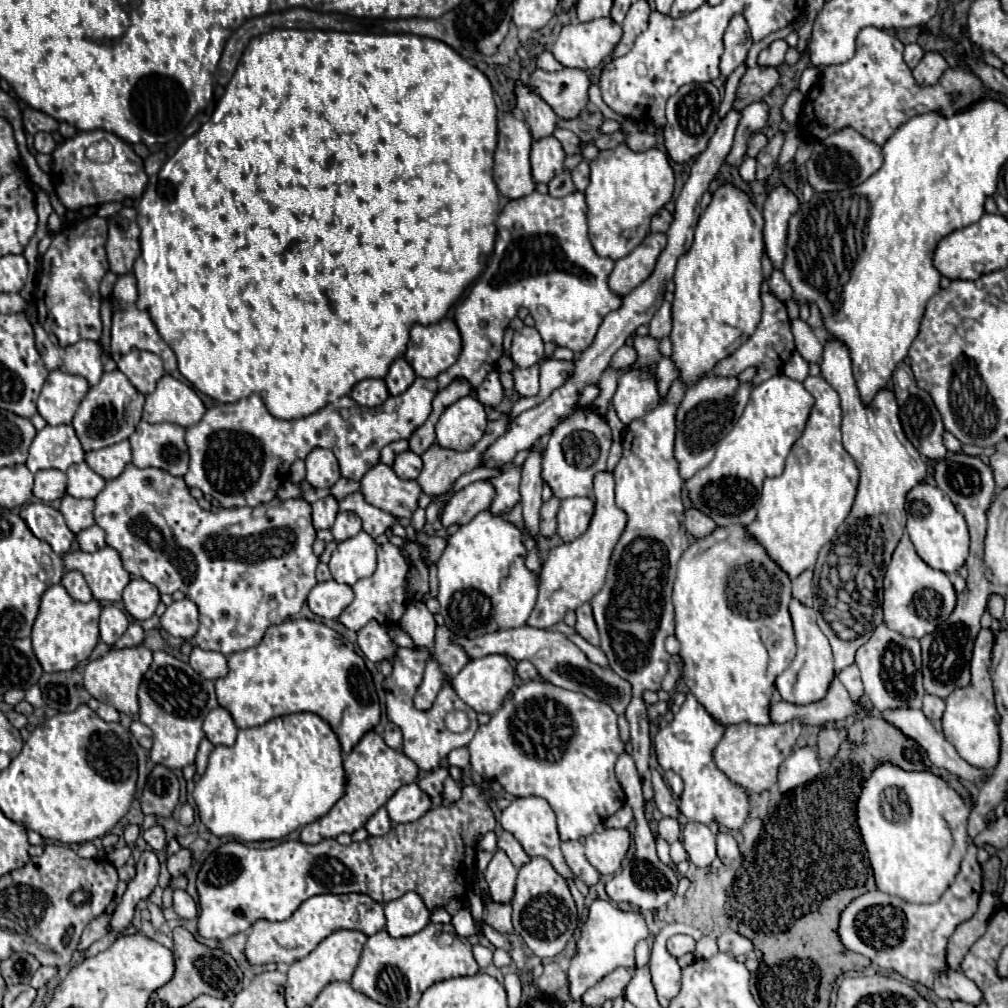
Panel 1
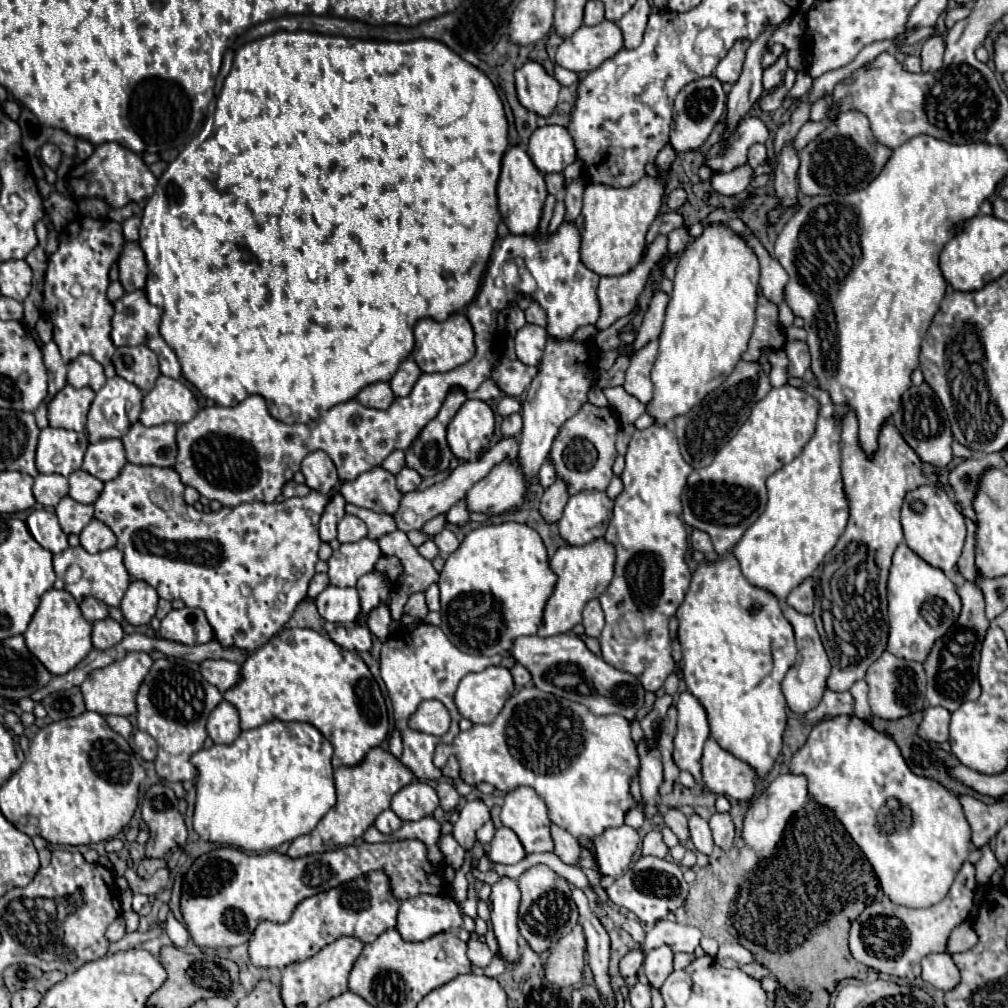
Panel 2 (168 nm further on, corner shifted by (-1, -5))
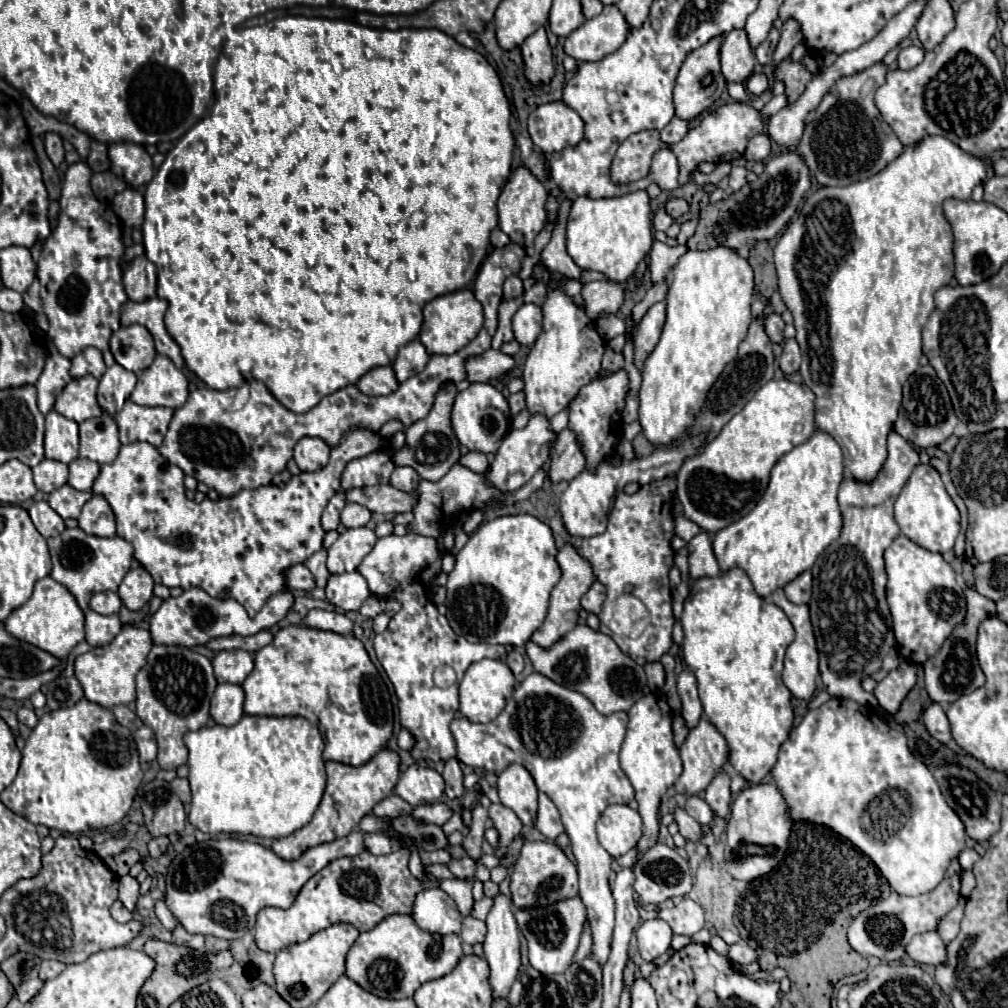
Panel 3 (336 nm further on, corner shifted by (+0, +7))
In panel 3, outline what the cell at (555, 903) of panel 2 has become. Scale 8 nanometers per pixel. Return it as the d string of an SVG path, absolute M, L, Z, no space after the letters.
M524 842L520 858L510 876L510 894L514 906L548 906L578 894L578 872L568 856L554 842Z

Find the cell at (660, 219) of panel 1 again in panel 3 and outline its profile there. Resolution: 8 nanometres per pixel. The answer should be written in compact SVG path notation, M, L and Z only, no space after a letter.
M674 198L666 204L666 212L672 216L672 218L680 218L688 212L688 202L684 198Z

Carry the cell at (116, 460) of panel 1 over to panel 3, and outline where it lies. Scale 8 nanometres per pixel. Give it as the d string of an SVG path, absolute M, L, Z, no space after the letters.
M102 414L80 424L80 458L106 464L114 462L118 450L120 450L118 426L112 416Z

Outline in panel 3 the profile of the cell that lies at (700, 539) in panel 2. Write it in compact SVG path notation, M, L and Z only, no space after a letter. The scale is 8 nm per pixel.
M700 532L688 544L688 550L690 550L690 556L688 556L688 576L692 580L712 578L712 576L720 574L720 568L718 568L718 562L714 558L710 542L712 542L710 534Z

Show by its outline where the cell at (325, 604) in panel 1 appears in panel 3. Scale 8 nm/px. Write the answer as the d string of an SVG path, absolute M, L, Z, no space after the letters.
M360 572L334 574L326 586L326 598L340 610L360 610L362 602L370 596L368 584Z

